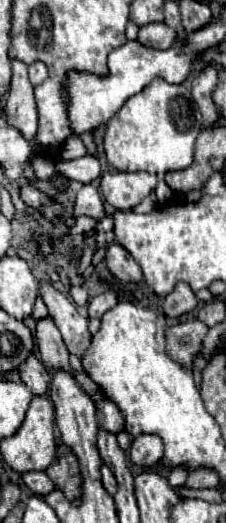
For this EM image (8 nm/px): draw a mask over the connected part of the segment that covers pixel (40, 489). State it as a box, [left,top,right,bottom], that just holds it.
[21,471,55,495]

